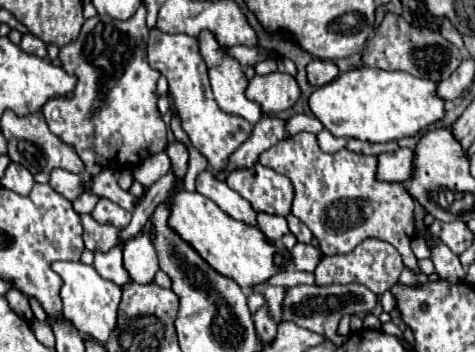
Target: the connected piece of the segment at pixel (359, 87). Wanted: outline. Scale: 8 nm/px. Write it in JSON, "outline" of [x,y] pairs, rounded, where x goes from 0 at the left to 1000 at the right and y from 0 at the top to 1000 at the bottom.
{"outline":[[[781,190],[731,202],[667,253],[651,281],[651,304],[705,389],[747,389],[777,406],[869,389],[937,332],[937,287],[920,276],[916,230],[878,224],[853,202],[806,202]]]}

